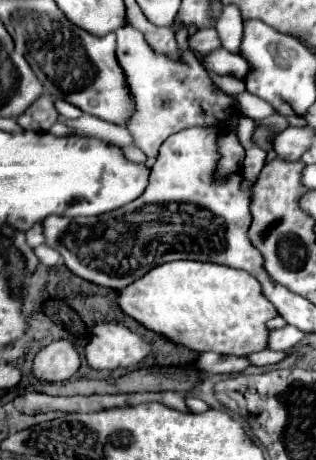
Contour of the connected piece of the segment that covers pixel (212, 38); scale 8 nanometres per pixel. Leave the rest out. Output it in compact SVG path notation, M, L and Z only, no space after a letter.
M200 29L196 35L190 37L190 47L194 51L200 51L200 53L208 55L208 53L220 49L222 41L220 41L216 29Z

